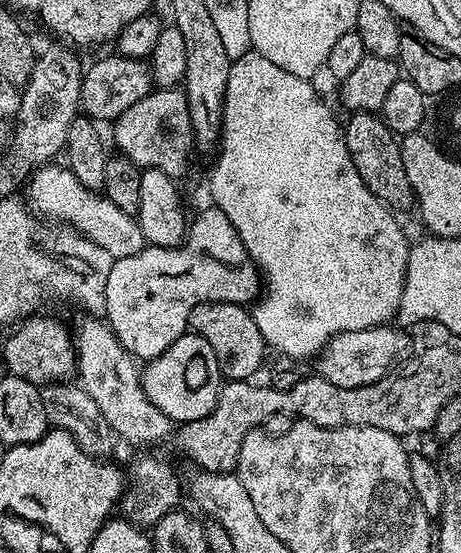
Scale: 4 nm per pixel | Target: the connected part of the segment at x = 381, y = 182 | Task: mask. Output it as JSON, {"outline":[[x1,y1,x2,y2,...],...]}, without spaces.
{"outline":[[354,111,348,118,349,120,344,120,343,123,345,144,351,153,351,161,355,161,355,169,359,169,359,177,363,177,363,185,367,185,367,189,371,189,371,193,375,193,375,197,379,197,379,201,383,201,383,205,388,207,390,211,402,213,401,211,410,210,412,212,415,200,409,180,409,171,403,165,403,153,398,136,394,135,380,114,372,111]]}

